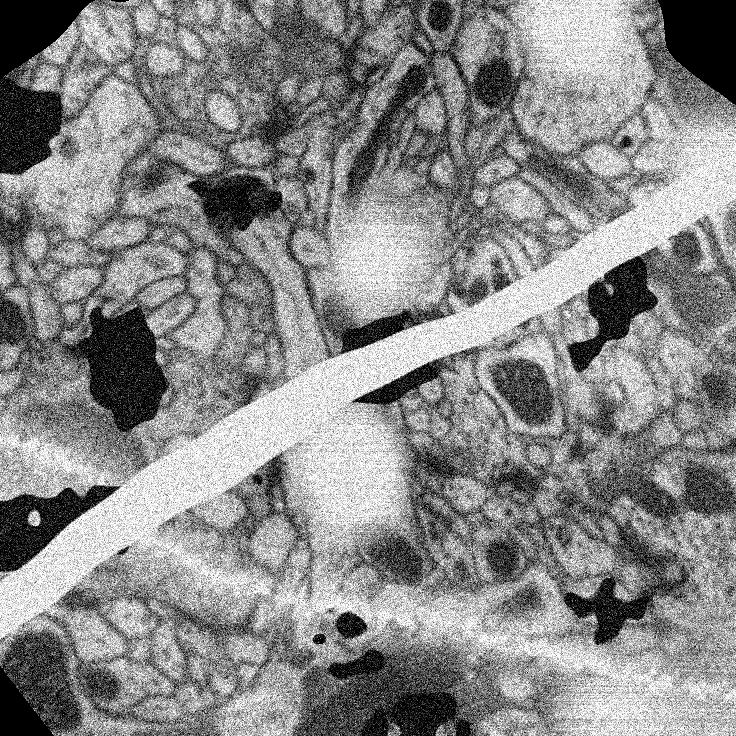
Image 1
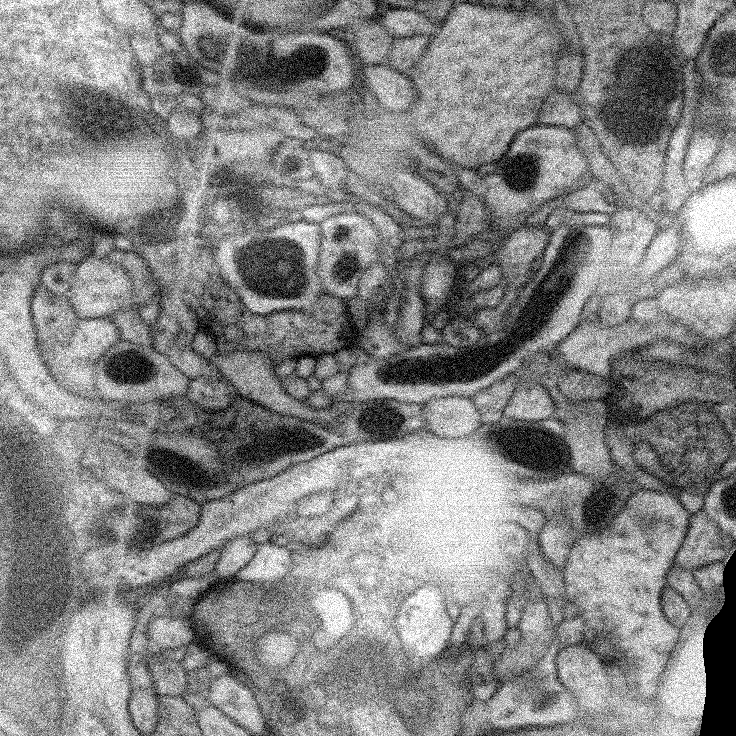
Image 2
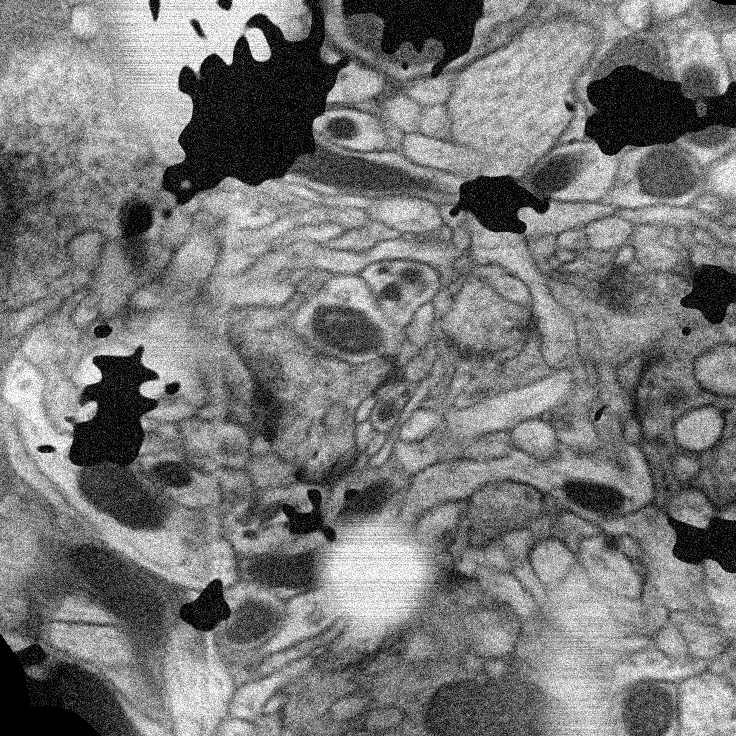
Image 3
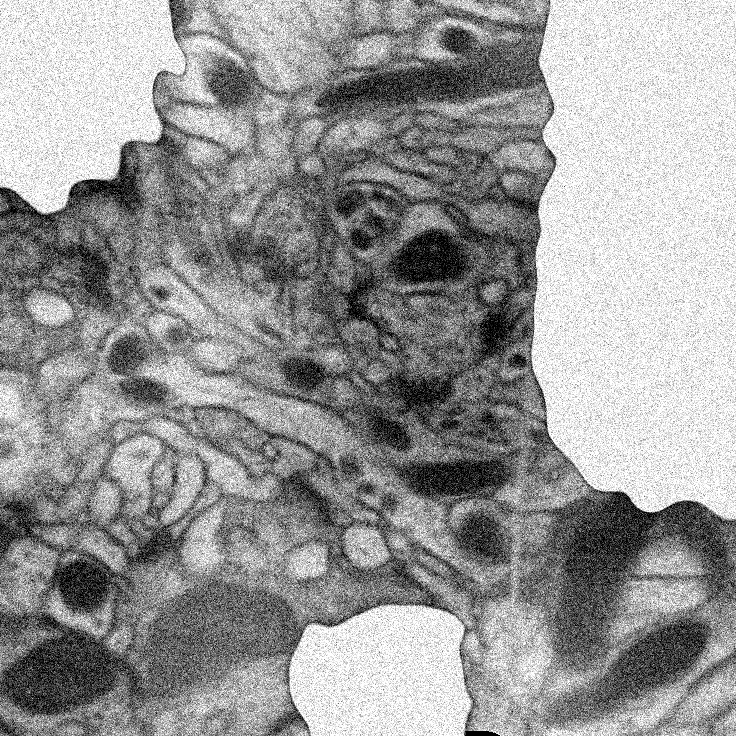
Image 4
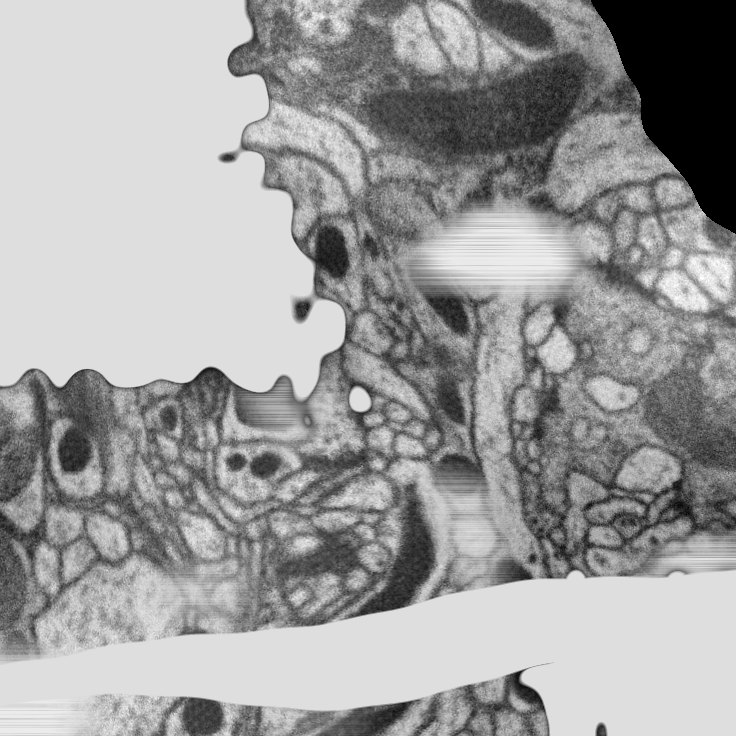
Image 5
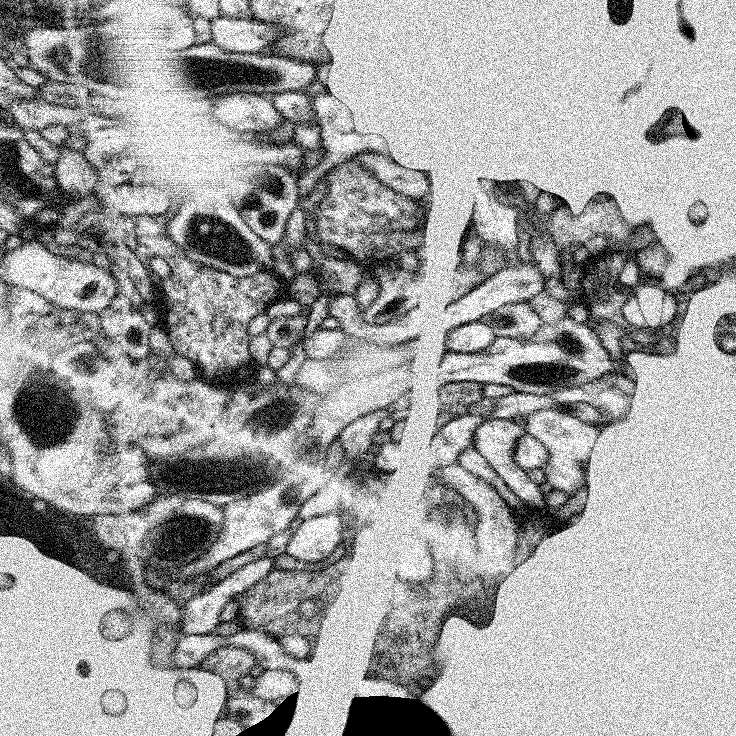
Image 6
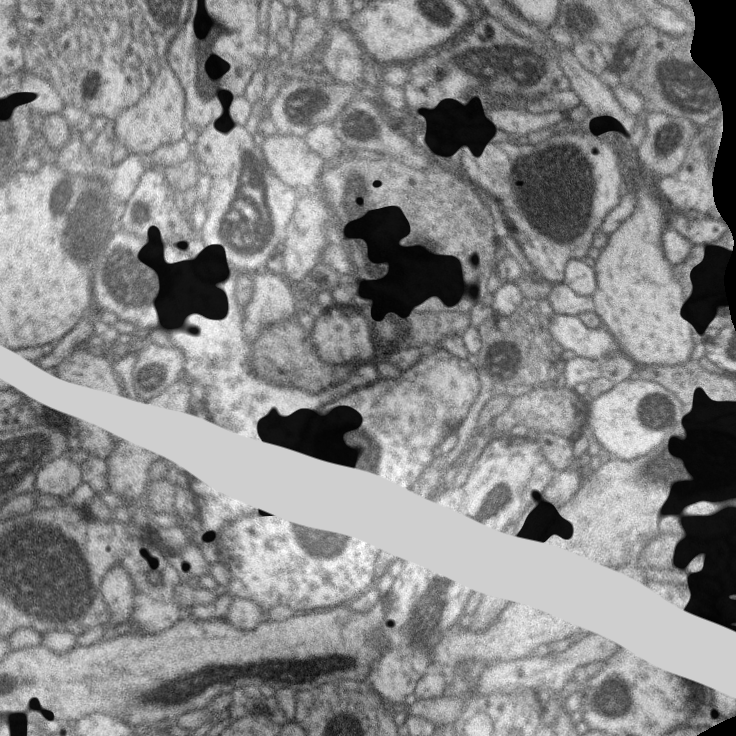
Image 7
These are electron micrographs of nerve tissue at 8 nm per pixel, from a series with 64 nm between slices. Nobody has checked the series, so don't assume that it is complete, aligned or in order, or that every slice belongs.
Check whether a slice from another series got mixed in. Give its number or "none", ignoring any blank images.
7

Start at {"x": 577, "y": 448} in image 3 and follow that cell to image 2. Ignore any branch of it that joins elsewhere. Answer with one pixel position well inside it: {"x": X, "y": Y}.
{"x": 531, "y": 402}

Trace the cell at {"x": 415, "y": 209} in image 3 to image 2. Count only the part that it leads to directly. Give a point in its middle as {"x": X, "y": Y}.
{"x": 415, "y": 198}

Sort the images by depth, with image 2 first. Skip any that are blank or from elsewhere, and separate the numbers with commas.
2, 5, 1, 4, 6, 3

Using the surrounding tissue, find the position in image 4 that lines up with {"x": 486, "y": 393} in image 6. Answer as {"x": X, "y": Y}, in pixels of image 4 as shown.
{"x": 192, "y": 421}

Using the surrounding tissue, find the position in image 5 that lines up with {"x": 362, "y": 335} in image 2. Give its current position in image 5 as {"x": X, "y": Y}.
{"x": 350, "y": 471}

